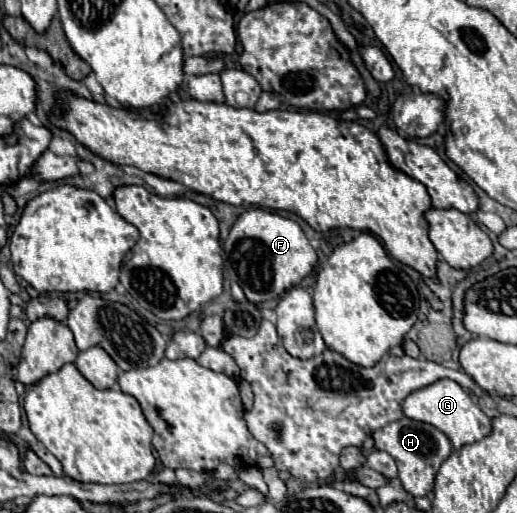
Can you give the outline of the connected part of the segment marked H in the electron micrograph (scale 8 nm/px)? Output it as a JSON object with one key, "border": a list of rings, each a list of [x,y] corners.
{"border":[[[407,417],[399,419],[399,421],[393,421],[391,425],[375,431],[373,439],[375,439],[377,449],[387,451],[395,459],[395,463],[399,467],[399,479],[401,479],[403,487],[413,497],[423,497],[423,495],[429,495],[433,491],[435,473],[441,467],[441,463],[453,451],[453,445],[443,431],[439,431],[437,427],[433,427],[429,423],[413,421],[413,419],[407,419]]]}

